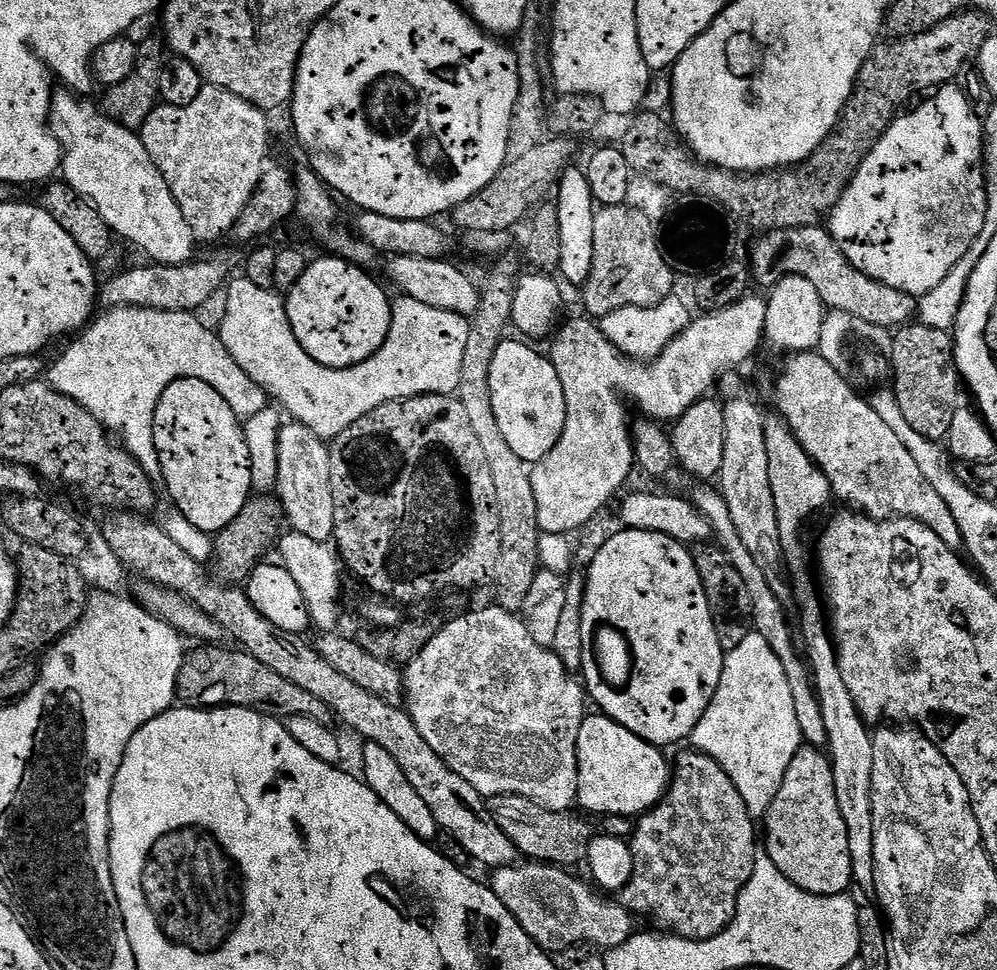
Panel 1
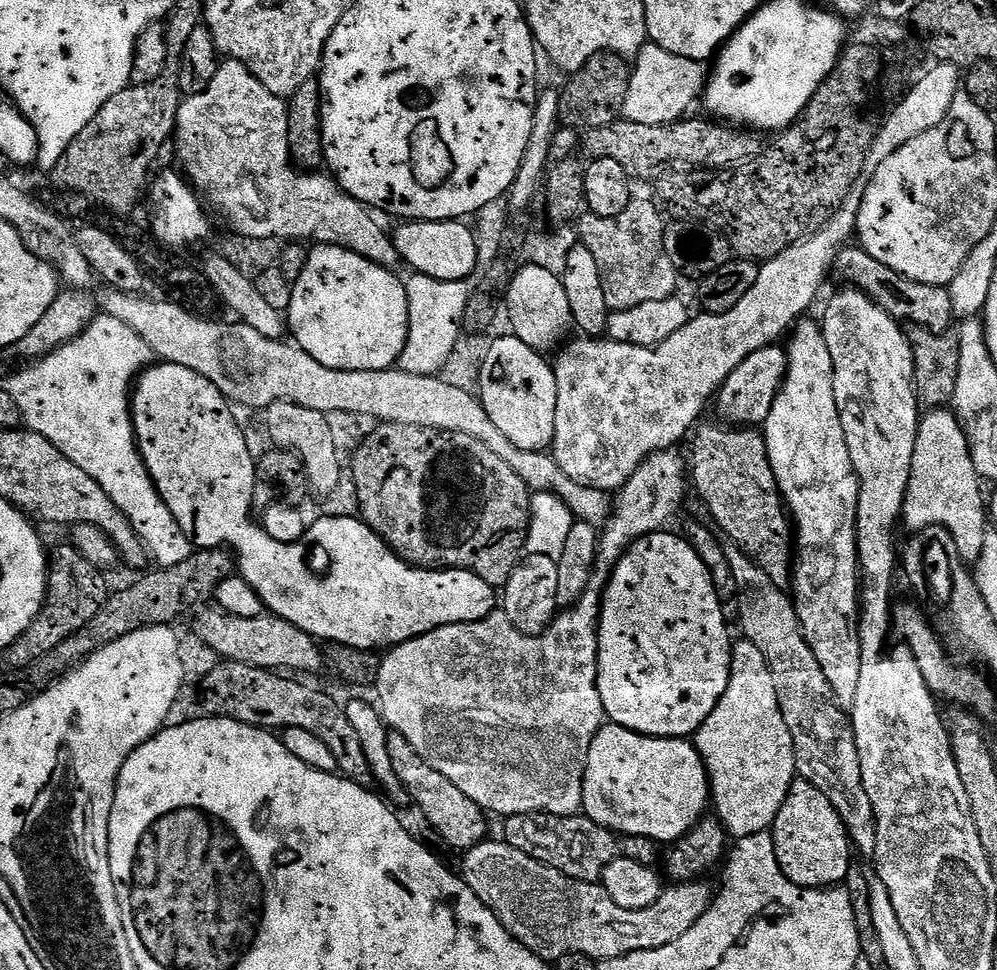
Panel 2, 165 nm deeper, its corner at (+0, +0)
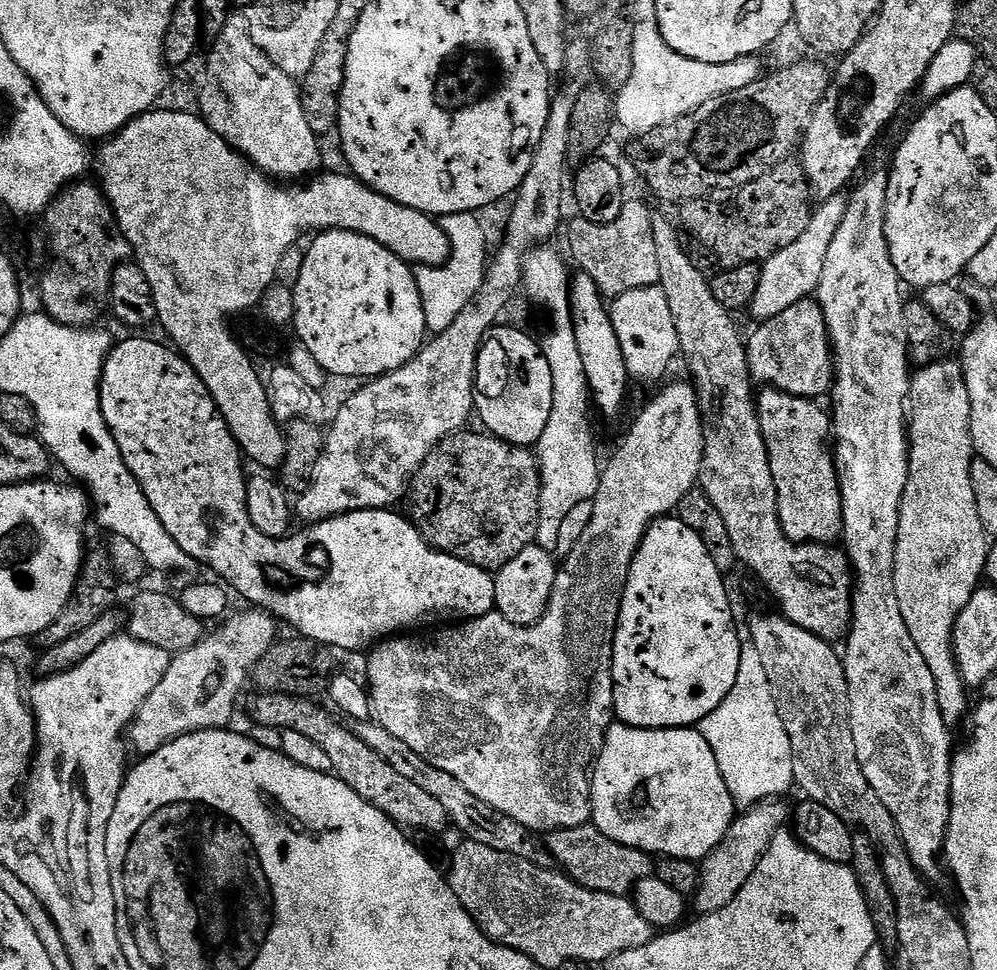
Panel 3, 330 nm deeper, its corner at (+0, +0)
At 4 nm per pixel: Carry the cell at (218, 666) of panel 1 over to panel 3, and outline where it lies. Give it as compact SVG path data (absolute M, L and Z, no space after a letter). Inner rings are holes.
M260 692L252 700L252 720L256 724L261 724L264 728L280 728L281 733L297 732L302 734L302 738L310 738L322 750L326 750L326 755L330 758L332 772L354 794L366 798L370 806L382 810L405 830L412 832L427 832L437 834L445 827L449 827L450 821L448 812L442 810L442 802L437 802L431 794L426 794L415 782L410 782L410 778L405 778L403 774L398 774L378 750L370 750L362 738L355 736L351 727L346 723L339 724L322 705L316 704L315 699L302 696L283 696L277 692Z

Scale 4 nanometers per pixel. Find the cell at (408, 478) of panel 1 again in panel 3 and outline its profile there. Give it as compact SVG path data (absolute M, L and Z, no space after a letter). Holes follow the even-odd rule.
M461 430L445 438L426 462L422 462L406 492L406 512L424 541L437 552L445 552L495 574L510 562L510 558L518 558L522 550L536 543L540 517L540 464L535 451L527 447L508 444L483 431L468 431Z

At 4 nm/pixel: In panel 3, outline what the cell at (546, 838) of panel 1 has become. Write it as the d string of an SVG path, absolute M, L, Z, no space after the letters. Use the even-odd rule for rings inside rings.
M591 822L547 833L546 847L557 869L563 870L575 884L581 884L592 892L628 896L638 882L654 872L654 860L649 853L606 838L606 834Z

